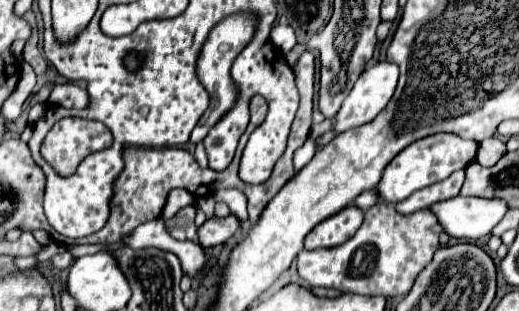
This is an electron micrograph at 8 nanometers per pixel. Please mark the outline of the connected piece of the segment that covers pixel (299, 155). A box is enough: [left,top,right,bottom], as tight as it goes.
[295,138,317,170]

